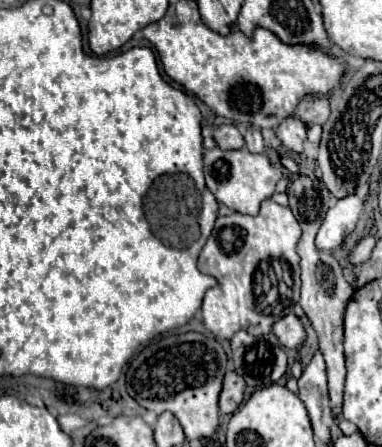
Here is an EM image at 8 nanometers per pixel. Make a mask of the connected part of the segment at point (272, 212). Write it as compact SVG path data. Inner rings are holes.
M264 200L258 216L234 212L216 220L214 232L198 260L202 272L218 280L218 286L206 292L202 304L206 330L222 340L230 340L238 330L266 334L276 320L292 312L300 298L296 254L300 234L294 214L274 200Z

